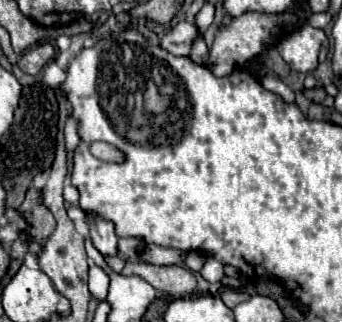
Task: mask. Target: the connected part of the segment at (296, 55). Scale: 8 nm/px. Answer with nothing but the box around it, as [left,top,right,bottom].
[278,25,326,73]

